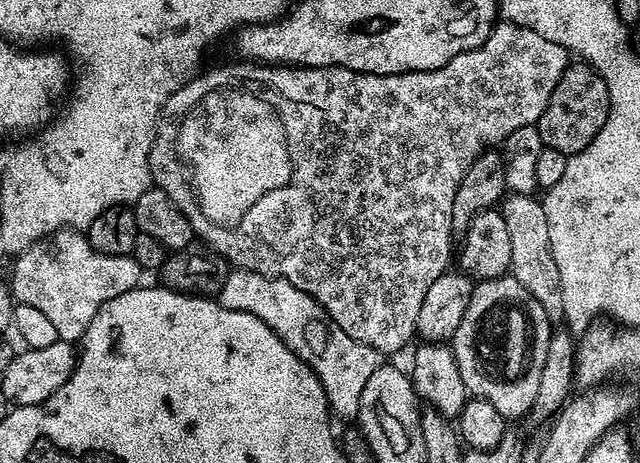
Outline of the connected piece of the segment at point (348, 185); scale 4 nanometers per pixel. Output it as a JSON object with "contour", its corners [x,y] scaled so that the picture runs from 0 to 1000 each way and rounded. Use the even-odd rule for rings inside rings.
{"contour":[[[777,48],[773,56],[769,58],[767,73],[759,82],[759,91],[753,91],[750,104],[742,104],[733,112],[723,112],[716,117],[709,125],[703,125],[703,134],[697,143],[689,147],[680,147],[678,151],[659,151],[658,156],[630,156],[628,160],[609,160],[608,164],[592,164],[591,160],[578,160],[577,156],[555,156],[545,147],[470,147],[467,143],[456,143],[456,160],[434,160],[434,164],[444,164],[444,168],[453,168],[453,177],[459,168],[469,168],[469,181],[472,177],[516,177],[516,194],[506,194],[509,186],[503,186],[503,194],[494,186],[463,186],[463,203],[459,203],[459,190],[456,194],[444,194],[444,177],[434,177],[431,181],[422,181],[422,177],[413,177],[413,173],[397,173],[397,190],[391,190],[391,156],[388,151],[359,151],[359,134],[350,134],[342,140],[342,147],[331,147],[323,156],[323,151],[314,153],[311,160],[300,166],[298,173],[291,181],[284,181],[277,199],[266,203],[266,212],[256,222],[255,233],[250,235],[250,248],[247,253],[247,266],[244,270],[244,296],[238,309],[238,322],[234,324],[234,367],[238,369],[238,397],[242,404],[250,406],[261,423],[272,436],[272,445],[278,445],[278,454],[284,454],[284,462],[291,462],[291,471],[297,479],[302,503],[308,512],[313,510],[327,527],[327,538],[331,538],[339,553],[348,553],[352,562],[356,564],[358,572],[364,581],[383,579],[392,587],[402,587],[411,596],[420,600],[430,600],[434,605],[445,605],[453,609],[459,618],[466,618],[466,626],[472,626],[478,637],[489,639],[495,652],[505,661],[506,667],[513,672],[513,683],[522,698],[525,698],[536,717],[547,721],[547,730],[553,730],[559,739],[566,739],[572,747],[578,747],[586,758],[595,765],[605,765],[605,760],[625,760],[638,741],[642,745],[645,741],[647,728],[650,726],[650,698],[653,695],[653,670],[659,670],[659,652],[666,646],[666,626],[672,626],[672,616],[683,600],[688,598],[694,587],[702,585],[703,570],[700,570],[700,559],[708,559],[709,553],[709,527],[706,536],[706,516],[709,516],[709,503],[706,497],[706,447],[709,445],[709,419],[716,419],[716,402],[722,393],[722,376],[728,376],[728,367],[734,367],[734,359],[747,343],[752,328],[758,326],[764,315],[781,315],[786,313],[788,305],[792,302],[797,289],[803,289],[803,281],[809,281],[816,272],[833,272],[838,261],[842,259],[847,238],[853,238],[853,229],[859,220],[859,203],[866,203],[866,186],[872,186],[872,177],[878,168],[878,160],[888,149],[891,136],[891,114],[886,104],[872,99],[872,91],[859,91],[859,82],[847,82],[847,73],[841,73],[834,65],[827,60],[817,60],[808,52],[795,52],[792,48]],[[516,199],[516,207],[531,207],[531,289],[534,302],[538,302],[538,320],[528,320],[519,328],[519,341],[509,346],[509,354],[500,354],[500,350],[491,350],[494,354],[494,397],[491,389],[484,389],[484,380],[475,380],[475,363],[478,359],[469,359],[466,367],[466,380],[459,389],[459,371],[463,371],[463,359],[459,359],[459,333],[456,333],[456,307],[453,307],[453,285],[466,285],[466,203],[475,203],[475,216],[484,207],[484,203],[506,203]]]}

